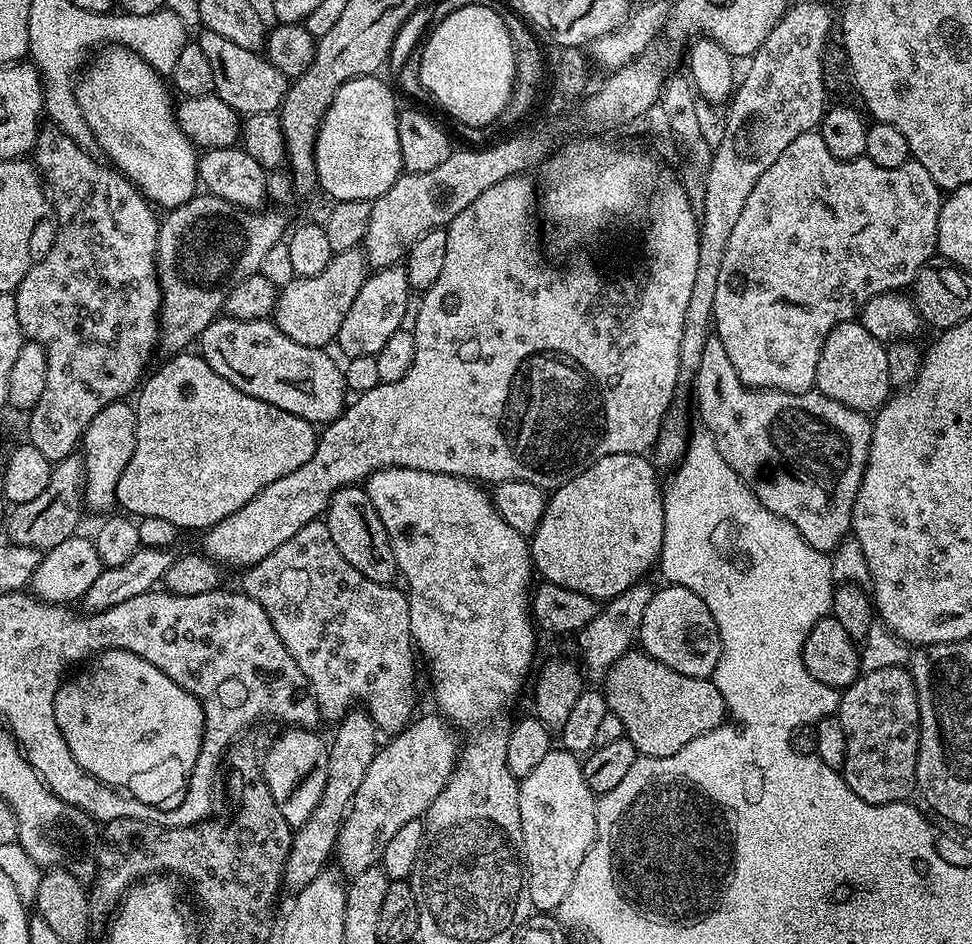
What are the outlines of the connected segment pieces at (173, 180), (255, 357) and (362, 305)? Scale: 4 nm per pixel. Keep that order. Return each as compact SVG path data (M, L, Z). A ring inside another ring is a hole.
M108 46L101 52L104 53L92 65L87 65L89 68L84 80L77 79L74 84L76 101L82 110L82 118L86 118L86 126L92 131L95 143L100 143L108 154L107 159L111 165L140 191L145 200L164 210L182 206L198 192L198 152L178 126L173 93L165 77L163 80L160 77L163 75L157 69L151 68L139 54L129 48Z
M224 314L212 320L206 330L198 338L199 355L230 386L238 386L242 394L250 394L250 398L258 398L262 402L270 402L278 406L278 410L286 410L286 414L294 414L314 426L327 426L337 420L346 407L346 389L344 387L344 369L329 353L322 348L311 348L294 342L294 338L286 338L282 330L278 330L271 319L239 320Z
M393 266L373 271L364 281L362 290L358 290L358 298L346 310L346 318L338 330L335 343L345 352L345 357L375 356L394 333L401 331L404 315L408 312L408 296L410 289L403 267Z

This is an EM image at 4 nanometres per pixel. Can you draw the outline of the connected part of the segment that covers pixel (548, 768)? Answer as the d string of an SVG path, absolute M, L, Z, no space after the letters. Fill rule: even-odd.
M553 748L519 783L524 865L533 907L554 912L570 892L578 867L596 841L597 795L586 785L583 763L572 752Z

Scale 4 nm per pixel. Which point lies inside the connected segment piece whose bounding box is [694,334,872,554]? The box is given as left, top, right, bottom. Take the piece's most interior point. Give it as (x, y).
(803, 455)

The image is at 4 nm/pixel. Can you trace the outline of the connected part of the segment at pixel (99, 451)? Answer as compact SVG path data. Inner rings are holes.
M117 402L107 404L101 412L94 414L90 426L86 426L82 441L84 457L84 479L82 481L82 500L99 514L108 514L117 507L116 487L130 454L136 445L136 409L131 403Z

